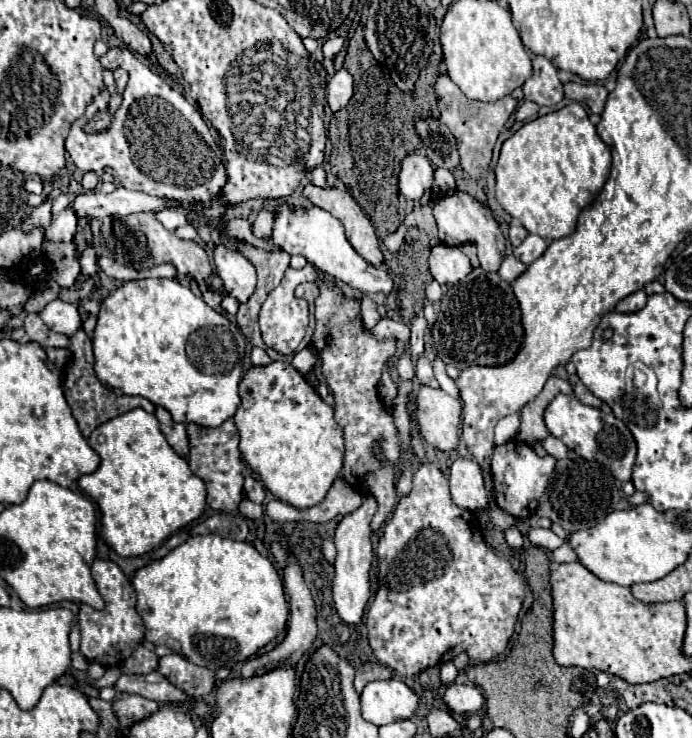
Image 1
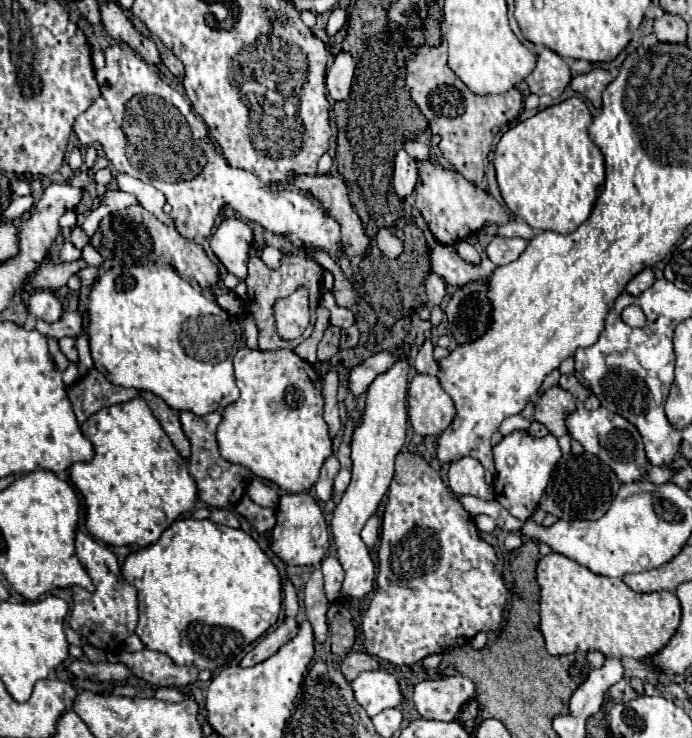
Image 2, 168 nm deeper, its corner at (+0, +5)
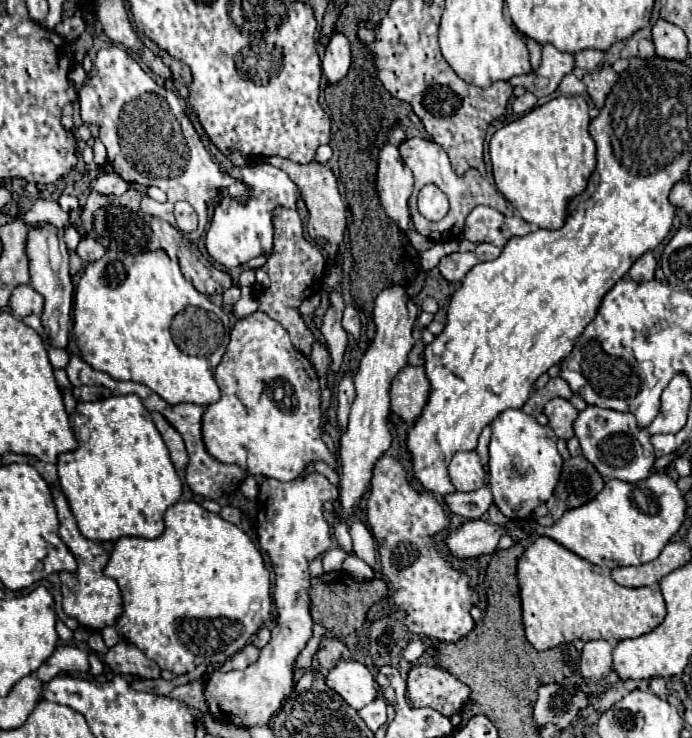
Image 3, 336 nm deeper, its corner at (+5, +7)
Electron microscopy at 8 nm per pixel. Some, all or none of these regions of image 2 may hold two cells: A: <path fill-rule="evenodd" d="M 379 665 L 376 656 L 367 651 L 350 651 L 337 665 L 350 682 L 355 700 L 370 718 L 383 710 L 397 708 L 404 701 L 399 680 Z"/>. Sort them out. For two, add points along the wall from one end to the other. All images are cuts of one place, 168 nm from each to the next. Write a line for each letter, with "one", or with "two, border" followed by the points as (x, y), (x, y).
A: two, border (379, 669), (362, 671), (350, 683)

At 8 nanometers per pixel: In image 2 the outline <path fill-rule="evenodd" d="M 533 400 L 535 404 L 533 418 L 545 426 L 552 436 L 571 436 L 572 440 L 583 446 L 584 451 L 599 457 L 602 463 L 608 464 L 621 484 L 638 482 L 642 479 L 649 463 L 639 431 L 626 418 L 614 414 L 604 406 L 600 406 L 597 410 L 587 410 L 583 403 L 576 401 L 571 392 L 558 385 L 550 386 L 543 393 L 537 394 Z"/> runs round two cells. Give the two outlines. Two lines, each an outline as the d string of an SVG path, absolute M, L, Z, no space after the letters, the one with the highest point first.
M553 385L535 396L533 418L541 423L552 436L568 435L564 418L566 412L575 411L578 401L571 392Z
M578 403L575 411L566 412L564 422L571 439L579 442L584 451L599 457L602 463L608 464L621 484L638 482L642 479L649 463L639 431L626 418L614 414L604 406L600 406L597 410L587 410L583 403Z

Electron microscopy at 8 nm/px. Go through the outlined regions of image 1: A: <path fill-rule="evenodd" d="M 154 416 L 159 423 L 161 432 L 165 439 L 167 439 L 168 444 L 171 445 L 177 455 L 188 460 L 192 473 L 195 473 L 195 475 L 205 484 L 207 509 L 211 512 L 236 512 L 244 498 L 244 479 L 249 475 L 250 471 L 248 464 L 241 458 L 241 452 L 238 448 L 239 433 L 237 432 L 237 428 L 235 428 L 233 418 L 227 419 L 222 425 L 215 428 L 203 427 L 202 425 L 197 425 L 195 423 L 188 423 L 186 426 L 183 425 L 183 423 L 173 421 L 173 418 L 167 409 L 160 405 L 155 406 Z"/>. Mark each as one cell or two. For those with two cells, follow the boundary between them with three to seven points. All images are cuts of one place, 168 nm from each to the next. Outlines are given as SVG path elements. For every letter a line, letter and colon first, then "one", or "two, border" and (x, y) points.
A: two, border (186, 426), (189, 445), (187, 458)

